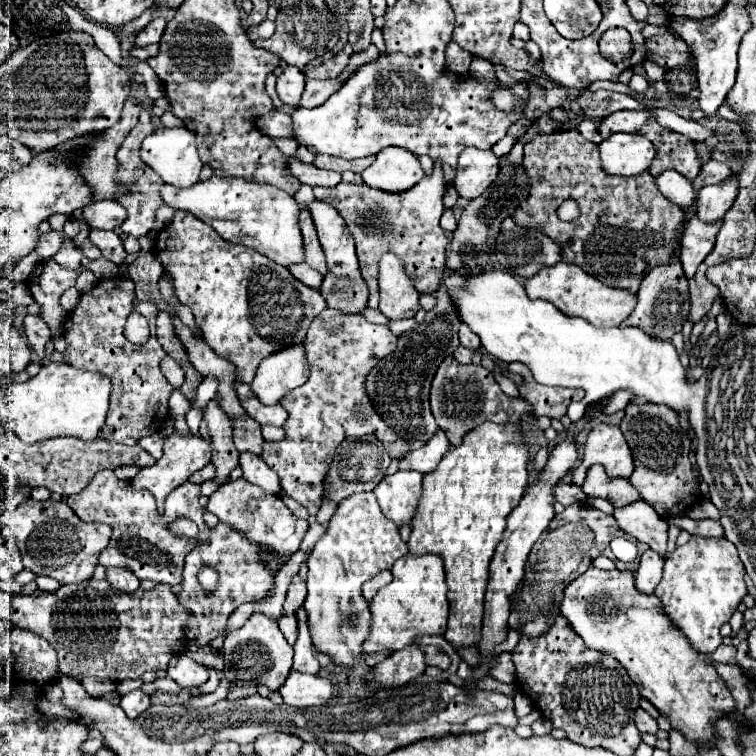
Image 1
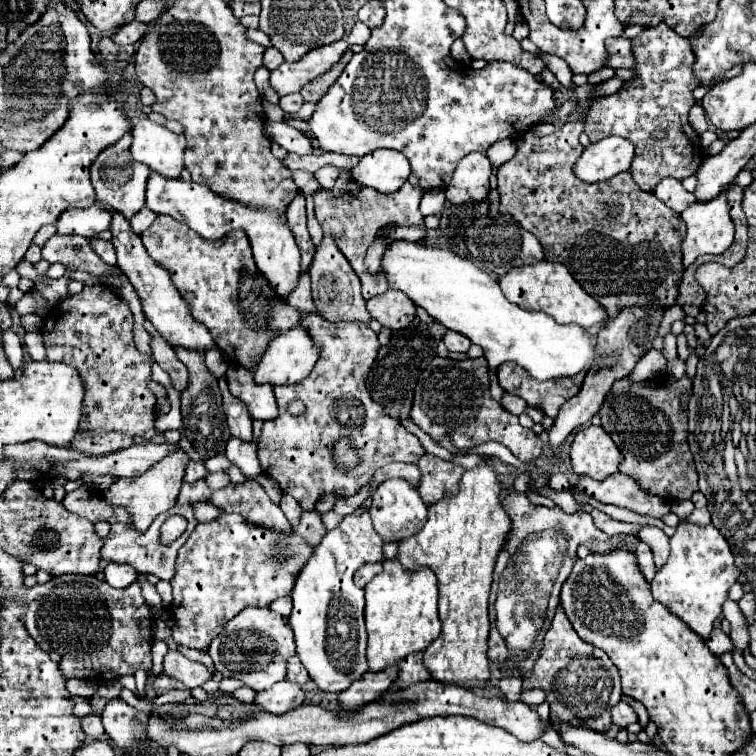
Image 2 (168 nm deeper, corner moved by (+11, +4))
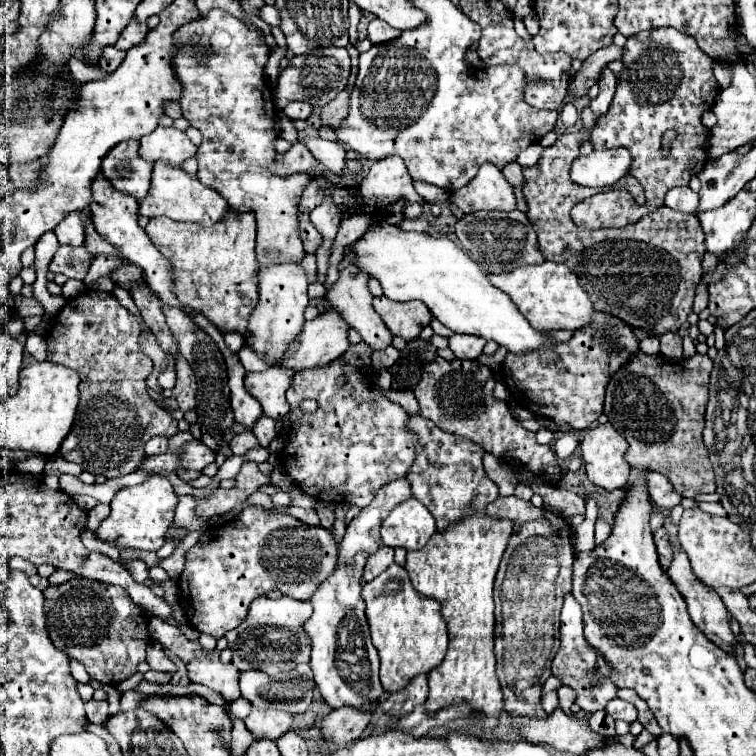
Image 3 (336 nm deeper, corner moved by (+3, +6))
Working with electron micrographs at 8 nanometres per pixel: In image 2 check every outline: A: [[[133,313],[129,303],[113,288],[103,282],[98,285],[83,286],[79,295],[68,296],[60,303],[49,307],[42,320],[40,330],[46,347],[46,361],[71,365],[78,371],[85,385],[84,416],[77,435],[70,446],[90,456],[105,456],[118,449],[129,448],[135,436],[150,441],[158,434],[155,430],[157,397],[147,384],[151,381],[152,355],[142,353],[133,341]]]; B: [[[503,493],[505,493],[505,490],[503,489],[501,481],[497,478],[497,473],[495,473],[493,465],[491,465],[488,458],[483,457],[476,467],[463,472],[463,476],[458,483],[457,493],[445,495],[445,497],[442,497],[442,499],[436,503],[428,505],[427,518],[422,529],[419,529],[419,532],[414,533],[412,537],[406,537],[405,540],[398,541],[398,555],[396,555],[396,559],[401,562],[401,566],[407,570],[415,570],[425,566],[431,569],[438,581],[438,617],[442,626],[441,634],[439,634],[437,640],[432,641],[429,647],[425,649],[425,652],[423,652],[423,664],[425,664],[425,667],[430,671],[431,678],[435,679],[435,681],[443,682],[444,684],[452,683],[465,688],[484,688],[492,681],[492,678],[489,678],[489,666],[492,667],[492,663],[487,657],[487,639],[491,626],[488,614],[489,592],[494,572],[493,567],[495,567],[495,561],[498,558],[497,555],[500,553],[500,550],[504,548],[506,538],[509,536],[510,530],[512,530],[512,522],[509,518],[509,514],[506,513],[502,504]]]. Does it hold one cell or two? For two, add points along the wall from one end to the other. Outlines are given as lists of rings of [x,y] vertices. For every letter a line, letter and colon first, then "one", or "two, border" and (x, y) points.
A: one
B: one

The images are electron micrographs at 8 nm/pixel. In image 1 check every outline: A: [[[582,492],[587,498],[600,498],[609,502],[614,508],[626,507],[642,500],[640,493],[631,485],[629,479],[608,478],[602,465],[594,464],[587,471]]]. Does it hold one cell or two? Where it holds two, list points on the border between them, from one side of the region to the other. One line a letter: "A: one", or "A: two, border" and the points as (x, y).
A: one

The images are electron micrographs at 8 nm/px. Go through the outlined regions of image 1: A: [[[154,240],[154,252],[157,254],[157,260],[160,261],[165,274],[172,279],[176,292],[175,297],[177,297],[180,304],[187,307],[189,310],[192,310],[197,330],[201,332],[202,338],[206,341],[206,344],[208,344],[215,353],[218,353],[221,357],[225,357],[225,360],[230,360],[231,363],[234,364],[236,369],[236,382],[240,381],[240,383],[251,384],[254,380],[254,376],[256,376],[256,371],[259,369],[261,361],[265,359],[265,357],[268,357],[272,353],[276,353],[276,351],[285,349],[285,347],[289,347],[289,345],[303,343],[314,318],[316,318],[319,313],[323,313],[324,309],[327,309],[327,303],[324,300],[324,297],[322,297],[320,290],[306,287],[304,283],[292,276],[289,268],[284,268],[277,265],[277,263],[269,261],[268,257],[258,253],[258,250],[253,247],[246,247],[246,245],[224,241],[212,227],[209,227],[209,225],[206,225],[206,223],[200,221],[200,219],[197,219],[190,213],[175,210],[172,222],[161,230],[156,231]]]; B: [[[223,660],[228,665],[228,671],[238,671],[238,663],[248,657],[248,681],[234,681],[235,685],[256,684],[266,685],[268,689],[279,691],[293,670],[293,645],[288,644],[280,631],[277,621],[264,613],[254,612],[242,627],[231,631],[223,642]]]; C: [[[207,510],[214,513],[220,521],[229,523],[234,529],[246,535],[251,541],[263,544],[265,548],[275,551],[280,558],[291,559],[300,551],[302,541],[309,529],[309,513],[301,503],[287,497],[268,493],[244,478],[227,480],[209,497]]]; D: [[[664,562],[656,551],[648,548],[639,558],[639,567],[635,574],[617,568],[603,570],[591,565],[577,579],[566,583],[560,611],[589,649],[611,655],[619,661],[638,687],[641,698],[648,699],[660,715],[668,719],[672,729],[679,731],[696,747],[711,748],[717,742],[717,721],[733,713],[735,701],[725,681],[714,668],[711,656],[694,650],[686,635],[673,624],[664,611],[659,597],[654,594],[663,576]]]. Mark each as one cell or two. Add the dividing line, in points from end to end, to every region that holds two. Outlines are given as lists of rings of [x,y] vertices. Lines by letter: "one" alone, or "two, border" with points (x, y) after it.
A: one
B: one
C: two, border (281, 495), (281, 500), (285, 506), (295, 516), (306, 520)
D: two, border (635, 574), (634, 584), (642, 592), (653, 594)

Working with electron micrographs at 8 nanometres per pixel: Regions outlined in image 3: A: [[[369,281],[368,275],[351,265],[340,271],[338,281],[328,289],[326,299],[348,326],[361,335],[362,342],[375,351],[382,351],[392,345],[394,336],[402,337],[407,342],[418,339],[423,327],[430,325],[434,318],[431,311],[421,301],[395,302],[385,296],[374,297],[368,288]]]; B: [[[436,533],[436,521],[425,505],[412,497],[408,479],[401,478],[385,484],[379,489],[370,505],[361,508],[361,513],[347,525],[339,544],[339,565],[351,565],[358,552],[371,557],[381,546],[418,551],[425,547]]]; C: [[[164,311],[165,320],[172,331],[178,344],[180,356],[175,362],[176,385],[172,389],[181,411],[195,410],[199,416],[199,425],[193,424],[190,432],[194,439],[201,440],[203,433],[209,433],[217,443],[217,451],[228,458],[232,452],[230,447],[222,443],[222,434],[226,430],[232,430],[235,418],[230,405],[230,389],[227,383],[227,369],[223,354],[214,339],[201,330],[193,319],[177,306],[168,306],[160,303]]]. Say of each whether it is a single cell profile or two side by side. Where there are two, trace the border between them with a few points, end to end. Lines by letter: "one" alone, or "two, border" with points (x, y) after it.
A: two, border (374, 297), (371, 300), (372, 307), (393, 336)
B: two, border (411, 496), (399, 503), (380, 525), (379, 534), (382, 545)
C: two, border (180, 356), (188, 362), (196, 380), (197, 391), (194, 408)

